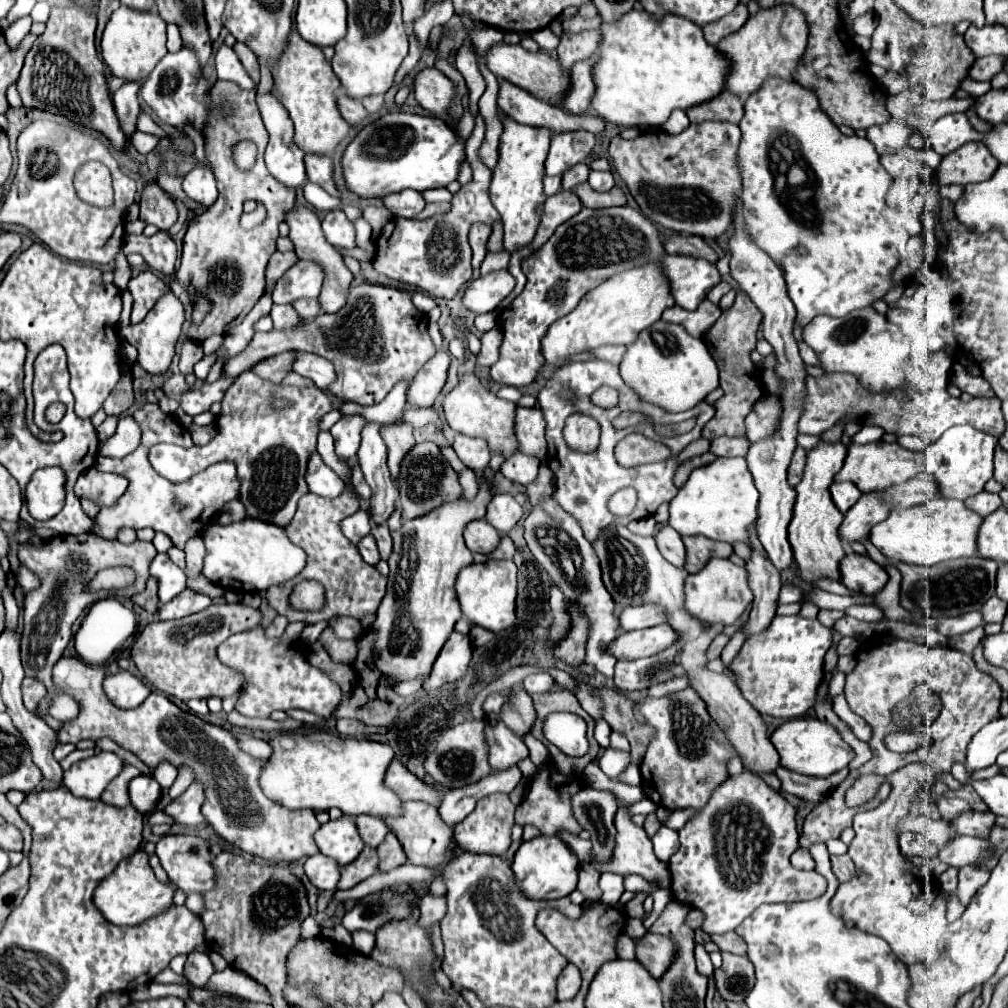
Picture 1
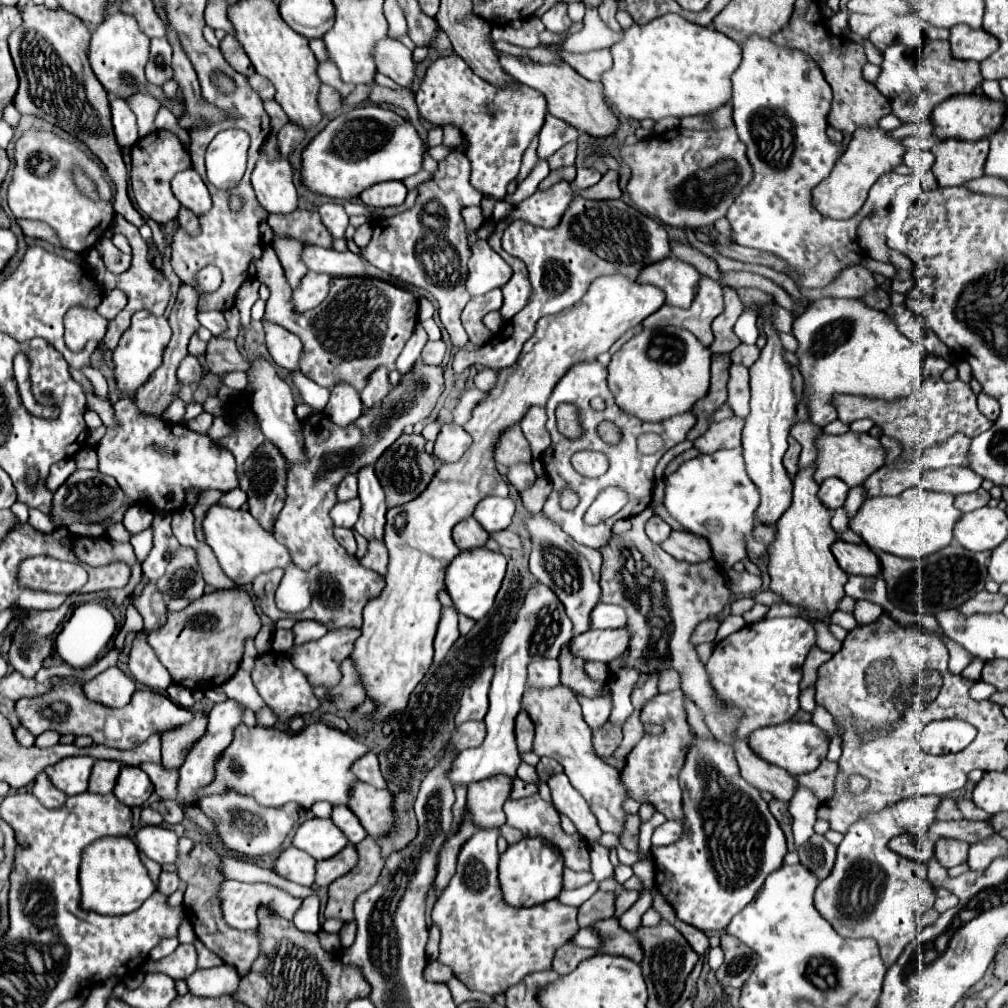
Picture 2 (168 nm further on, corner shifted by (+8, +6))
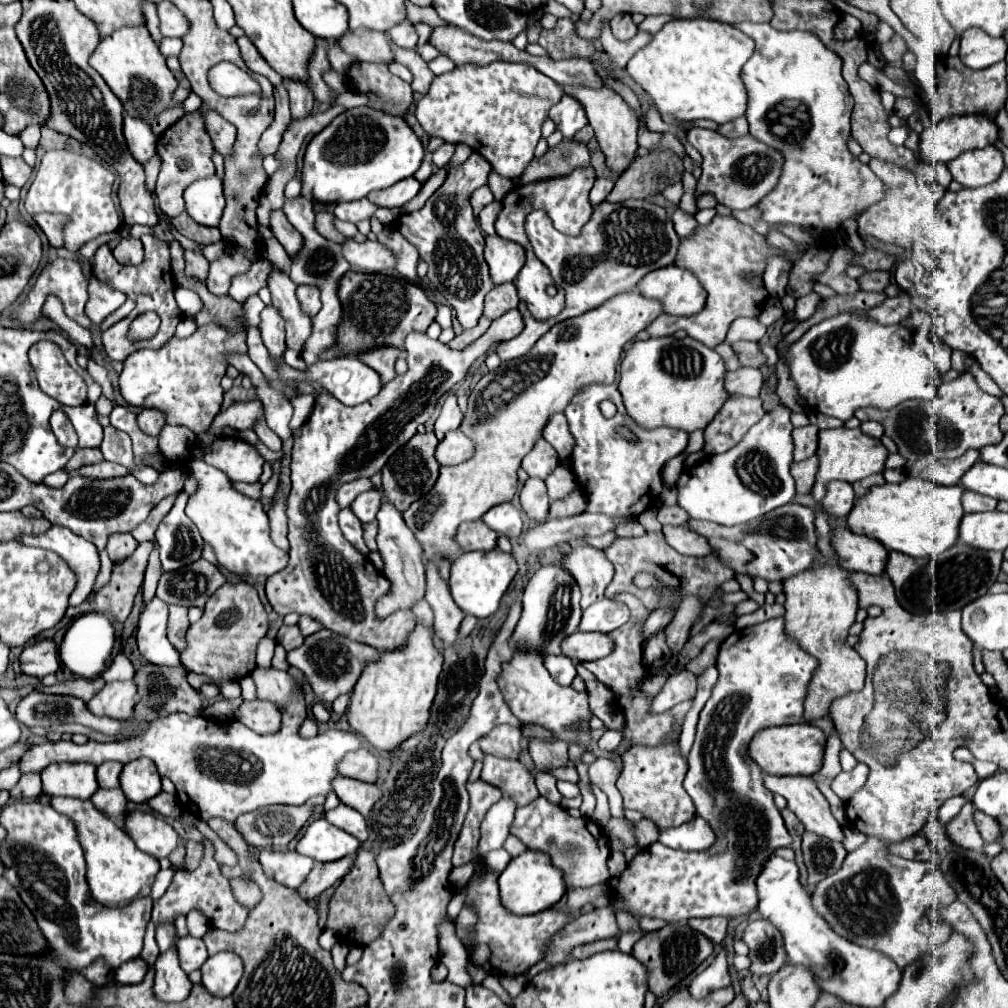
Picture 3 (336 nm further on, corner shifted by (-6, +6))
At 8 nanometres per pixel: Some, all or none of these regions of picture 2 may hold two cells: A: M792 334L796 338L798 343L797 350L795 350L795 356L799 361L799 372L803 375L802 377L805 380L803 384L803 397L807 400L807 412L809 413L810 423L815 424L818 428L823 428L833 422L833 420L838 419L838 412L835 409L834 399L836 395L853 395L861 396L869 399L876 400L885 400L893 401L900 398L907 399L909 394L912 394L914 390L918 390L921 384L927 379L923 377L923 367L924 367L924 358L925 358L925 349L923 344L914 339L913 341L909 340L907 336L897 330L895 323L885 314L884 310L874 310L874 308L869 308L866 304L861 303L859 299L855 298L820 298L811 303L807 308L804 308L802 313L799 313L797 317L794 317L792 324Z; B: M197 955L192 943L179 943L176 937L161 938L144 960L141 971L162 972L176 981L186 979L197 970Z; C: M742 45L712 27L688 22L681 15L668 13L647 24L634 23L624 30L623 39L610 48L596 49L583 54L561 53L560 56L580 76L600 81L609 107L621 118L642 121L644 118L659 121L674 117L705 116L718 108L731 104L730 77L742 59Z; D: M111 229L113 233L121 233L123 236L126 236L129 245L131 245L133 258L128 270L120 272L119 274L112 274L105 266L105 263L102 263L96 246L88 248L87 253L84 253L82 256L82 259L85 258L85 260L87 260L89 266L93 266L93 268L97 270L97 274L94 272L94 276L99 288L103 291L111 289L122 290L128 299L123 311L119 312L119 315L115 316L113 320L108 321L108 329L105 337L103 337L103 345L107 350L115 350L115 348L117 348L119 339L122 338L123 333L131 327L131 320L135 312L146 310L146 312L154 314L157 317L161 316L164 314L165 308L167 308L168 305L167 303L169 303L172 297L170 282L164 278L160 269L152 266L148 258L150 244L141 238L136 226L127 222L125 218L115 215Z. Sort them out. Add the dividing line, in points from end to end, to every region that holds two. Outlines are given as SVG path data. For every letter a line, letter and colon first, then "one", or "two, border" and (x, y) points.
A: one
B: two, border (180, 943), (170, 953), (159, 959), (149, 958)
C: two, border (610, 48), (612, 65), (599, 78), (600, 80)
D: one

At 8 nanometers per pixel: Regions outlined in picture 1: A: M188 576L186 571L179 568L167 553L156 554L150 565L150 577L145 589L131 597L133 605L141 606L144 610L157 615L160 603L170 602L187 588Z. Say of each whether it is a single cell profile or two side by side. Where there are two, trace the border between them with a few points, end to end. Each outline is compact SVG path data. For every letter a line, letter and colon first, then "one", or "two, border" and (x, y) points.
A: two, border (150, 576), (157, 582), (157, 596), (160, 602)

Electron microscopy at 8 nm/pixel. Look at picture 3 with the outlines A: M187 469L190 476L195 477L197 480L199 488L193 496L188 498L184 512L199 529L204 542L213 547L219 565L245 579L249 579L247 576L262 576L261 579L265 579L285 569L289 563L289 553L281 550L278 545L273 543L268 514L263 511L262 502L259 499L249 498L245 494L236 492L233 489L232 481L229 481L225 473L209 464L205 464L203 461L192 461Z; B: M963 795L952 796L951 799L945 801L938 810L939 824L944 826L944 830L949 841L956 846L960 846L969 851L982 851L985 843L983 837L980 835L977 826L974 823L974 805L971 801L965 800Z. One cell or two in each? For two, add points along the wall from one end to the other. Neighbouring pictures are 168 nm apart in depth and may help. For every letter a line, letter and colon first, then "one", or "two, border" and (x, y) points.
A: one
B: two, border (966, 801), (954, 818), (944, 826)

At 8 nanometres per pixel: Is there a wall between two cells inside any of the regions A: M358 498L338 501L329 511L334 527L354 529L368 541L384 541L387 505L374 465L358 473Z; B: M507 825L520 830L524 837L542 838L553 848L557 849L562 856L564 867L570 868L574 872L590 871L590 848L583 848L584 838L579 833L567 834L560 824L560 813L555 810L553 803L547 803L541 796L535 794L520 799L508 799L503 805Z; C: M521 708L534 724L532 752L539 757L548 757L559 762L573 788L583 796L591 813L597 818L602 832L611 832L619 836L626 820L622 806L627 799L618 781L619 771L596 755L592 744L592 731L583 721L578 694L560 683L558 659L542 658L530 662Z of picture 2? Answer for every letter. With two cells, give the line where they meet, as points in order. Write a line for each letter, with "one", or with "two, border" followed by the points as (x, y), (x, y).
A: two, border (358, 497), (360, 509), (353, 526), (354, 528)
B: one
C: two, border (559, 682), (551, 687), (527, 684)

